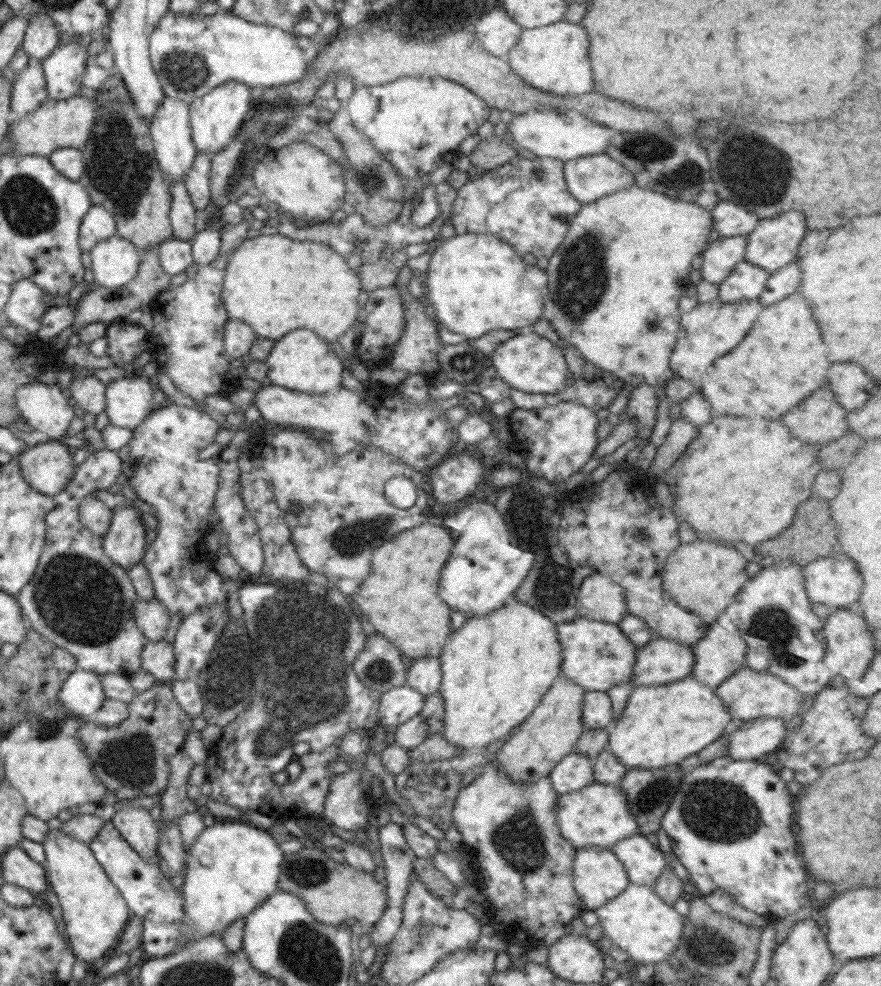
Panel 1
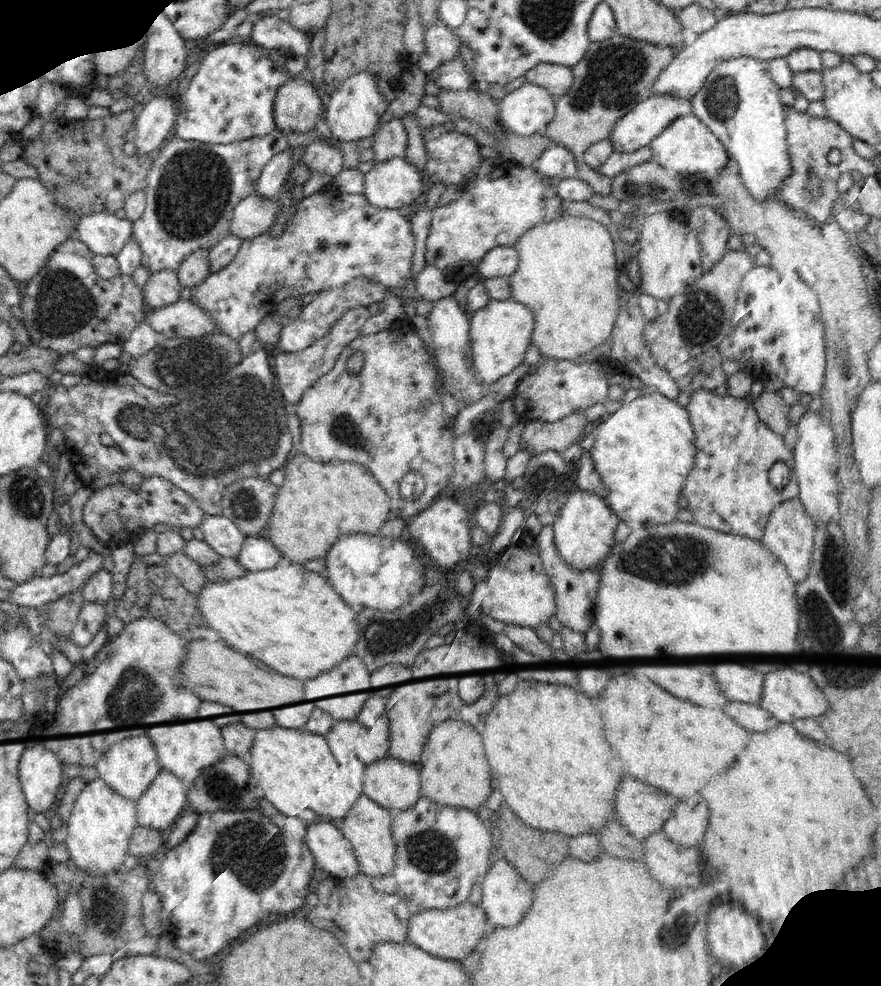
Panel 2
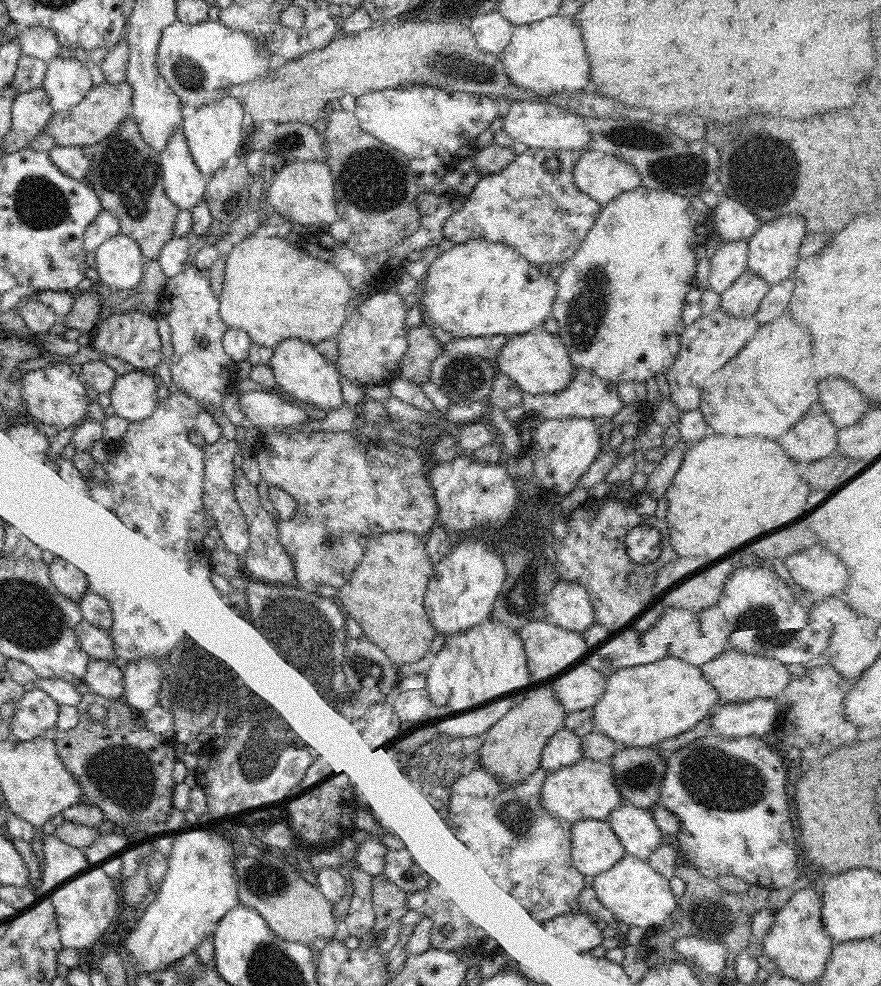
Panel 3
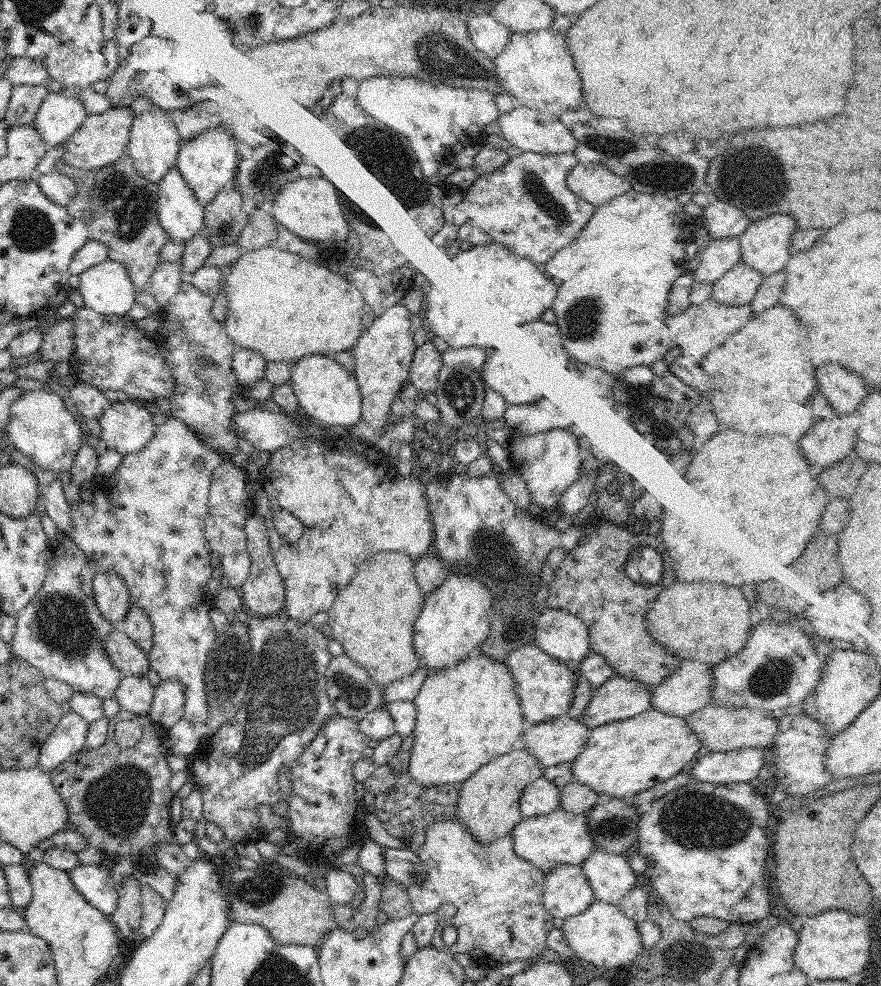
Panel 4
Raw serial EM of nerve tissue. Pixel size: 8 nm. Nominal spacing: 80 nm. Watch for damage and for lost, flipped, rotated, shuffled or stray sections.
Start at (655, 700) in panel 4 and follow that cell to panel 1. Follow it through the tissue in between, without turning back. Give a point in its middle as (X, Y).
(722, 652)

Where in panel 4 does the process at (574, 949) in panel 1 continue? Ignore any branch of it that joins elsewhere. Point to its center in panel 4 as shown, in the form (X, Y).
(544, 981)

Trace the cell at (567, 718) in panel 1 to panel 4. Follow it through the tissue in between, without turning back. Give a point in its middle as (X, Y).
(488, 807)

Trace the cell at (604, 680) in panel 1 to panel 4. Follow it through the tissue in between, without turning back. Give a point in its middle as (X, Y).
(545, 685)

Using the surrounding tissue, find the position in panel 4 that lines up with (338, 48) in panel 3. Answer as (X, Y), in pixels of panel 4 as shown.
(339, 25)

